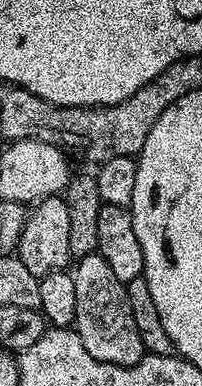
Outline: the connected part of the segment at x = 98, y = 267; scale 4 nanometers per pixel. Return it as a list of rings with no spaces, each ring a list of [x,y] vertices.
[[[98,252],[77,258],[72,272],[76,283],[76,319],[73,328],[80,335],[88,355],[92,355],[92,359],[113,365],[135,365],[144,356],[144,350],[136,319],[132,319],[126,285],[116,279],[112,267],[104,263]]]

